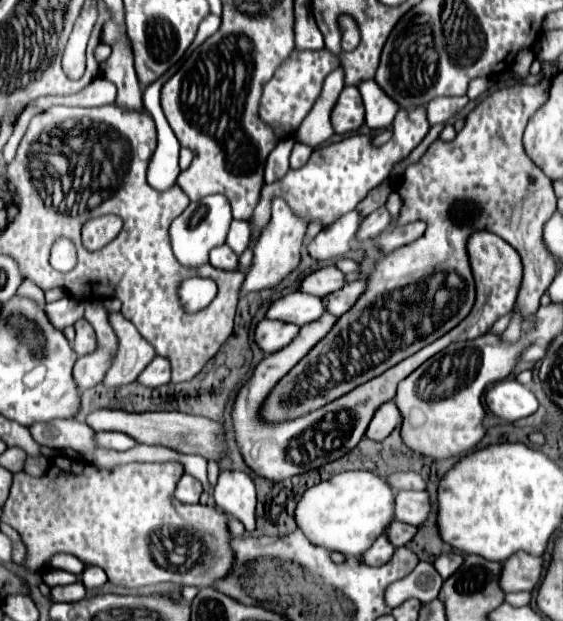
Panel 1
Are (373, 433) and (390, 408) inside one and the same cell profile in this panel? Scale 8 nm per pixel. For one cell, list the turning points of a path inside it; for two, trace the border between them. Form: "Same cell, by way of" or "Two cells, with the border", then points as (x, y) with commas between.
Same cell, by way of (379, 421)

